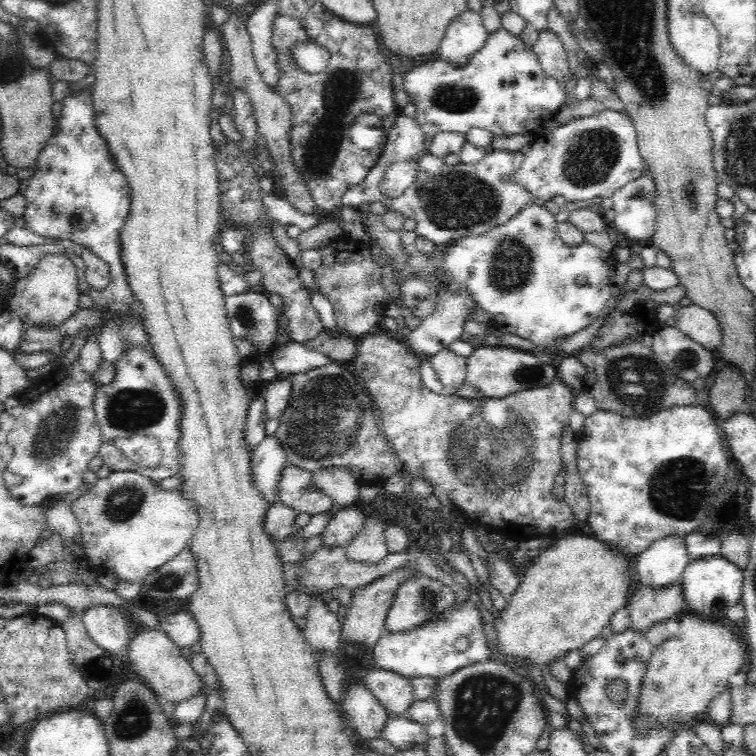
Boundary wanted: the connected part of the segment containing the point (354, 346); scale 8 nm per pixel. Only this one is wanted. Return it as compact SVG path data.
M328 330L320 332L314 338L308 338L306 348L328 356L332 362L352 362L358 356L360 338L352 338L346 334L330 334Z

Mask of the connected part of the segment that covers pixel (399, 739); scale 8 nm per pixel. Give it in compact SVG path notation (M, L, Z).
M406 716L396 718L396 720L388 720L380 738L384 738L388 744L392 744L398 752L404 752L420 742L428 744L428 740L430 740L424 726L408 720Z

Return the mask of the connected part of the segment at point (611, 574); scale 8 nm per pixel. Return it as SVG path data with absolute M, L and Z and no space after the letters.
M584 534L564 536L560 540L552 538L552 544L528 564L524 578L520 580L520 588L512 596L508 610L496 614L498 622L494 626L498 630L498 638L502 642L504 652L510 656L510 664L514 668L520 668L520 664L512 662L512 658L520 656L526 662L534 660L542 666L544 662L550 664L558 658L564 658L570 650L582 648L590 640L598 638L606 626L610 626L610 620L618 610L628 608L636 586L638 582L632 574L630 554L624 554L606 542Z

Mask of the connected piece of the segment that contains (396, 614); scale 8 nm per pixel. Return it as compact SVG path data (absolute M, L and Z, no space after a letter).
M420 574L418 578L412 578L412 582L404 582L398 588L394 606L386 618L386 630L398 634L414 630L424 622L440 618L440 614L452 608L454 602L454 588Z

